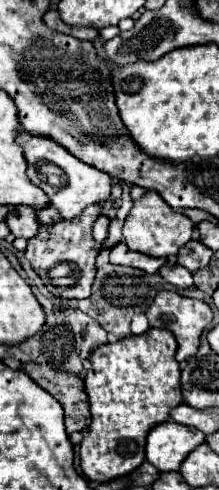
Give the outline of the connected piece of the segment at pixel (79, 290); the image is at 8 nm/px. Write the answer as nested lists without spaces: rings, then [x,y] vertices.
[[[92,204],[76,220],[58,220],[54,224],[40,222],[38,234],[28,240],[26,258],[54,296],[74,300],[90,296],[90,286],[96,276],[96,256],[102,246],[92,238],[92,226],[100,214],[102,206]]]

